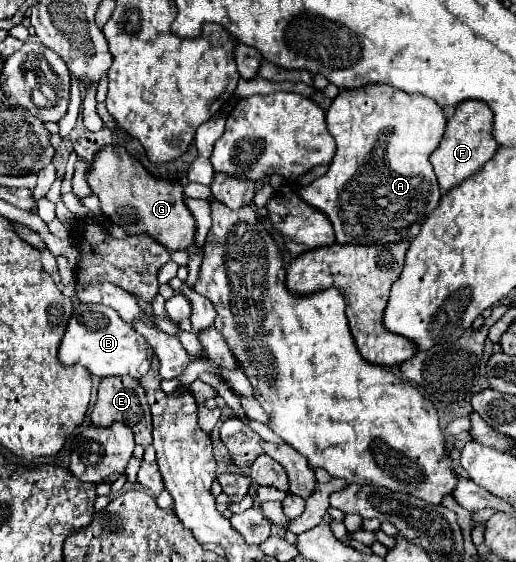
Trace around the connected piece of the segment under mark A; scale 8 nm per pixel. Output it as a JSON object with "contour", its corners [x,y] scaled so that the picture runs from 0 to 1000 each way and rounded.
{"contour":[[[717,149],[698,160],[663,160],[632,203],[636,231],[651,249],[651,278],[636,306],[612,317],[601,331],[578,331],[578,349],[632,381],[651,413],[655,434],[771,434],[798,427],[829,381],[837,381],[857,352],[845,310],[833,292],[833,274],[849,263],[860,228],[864,199],[841,178],[822,171],[795,171],[740,149]]]}

